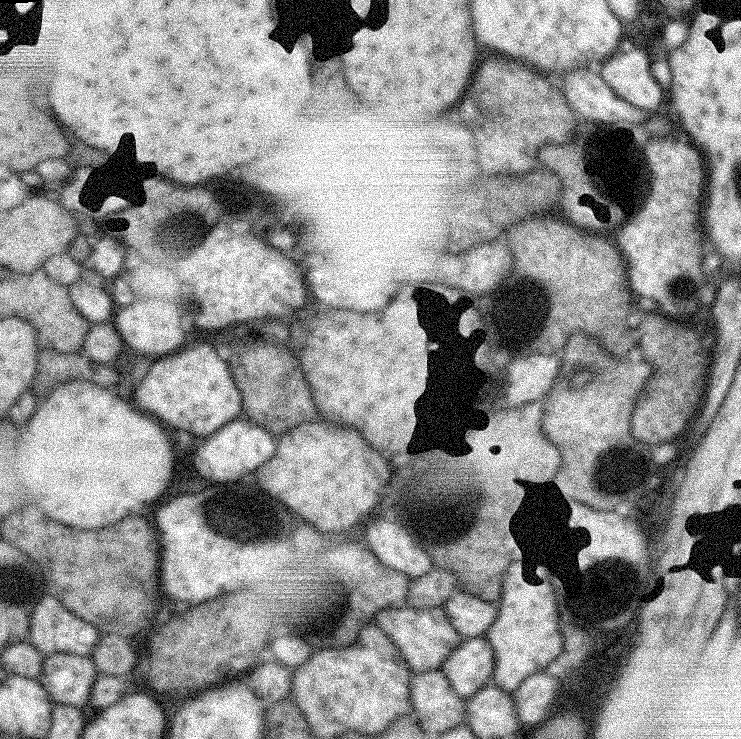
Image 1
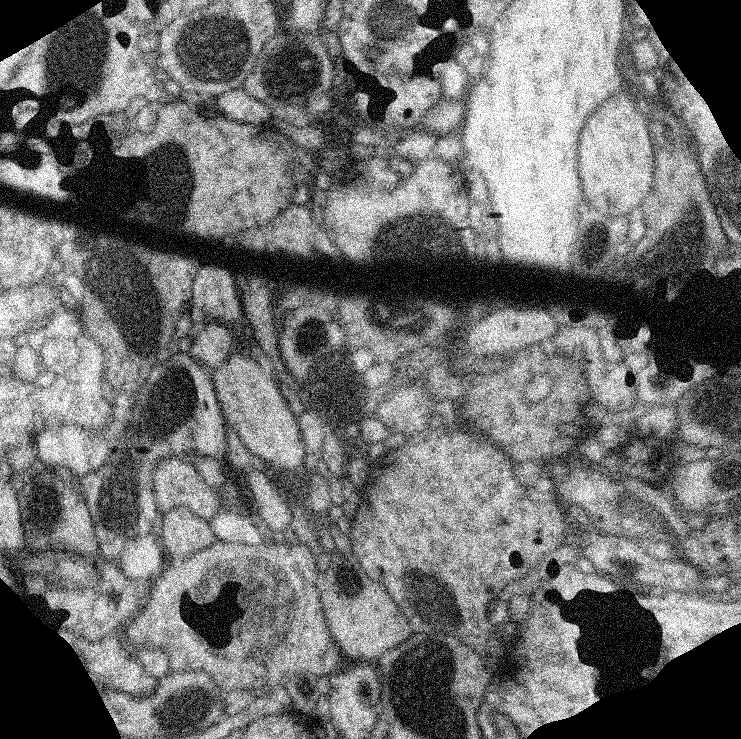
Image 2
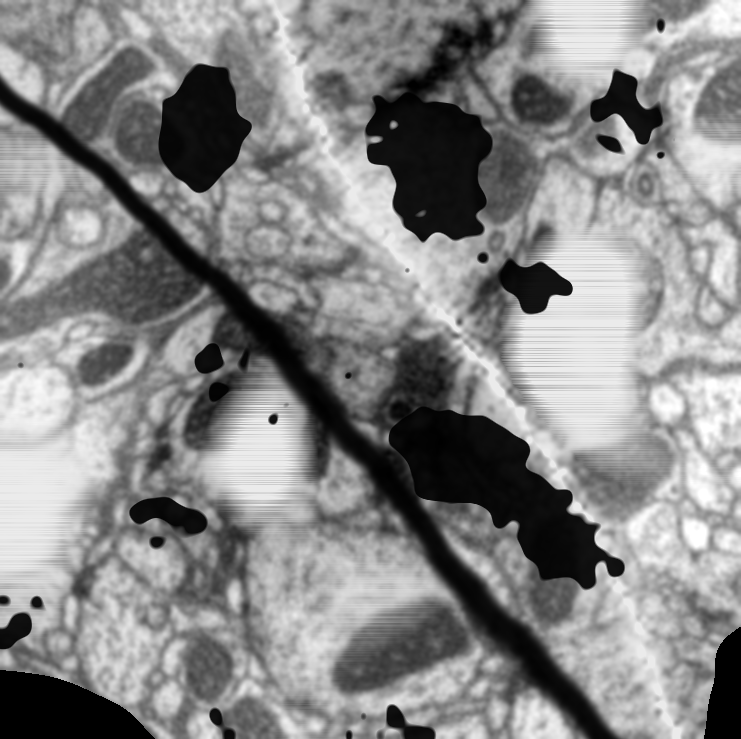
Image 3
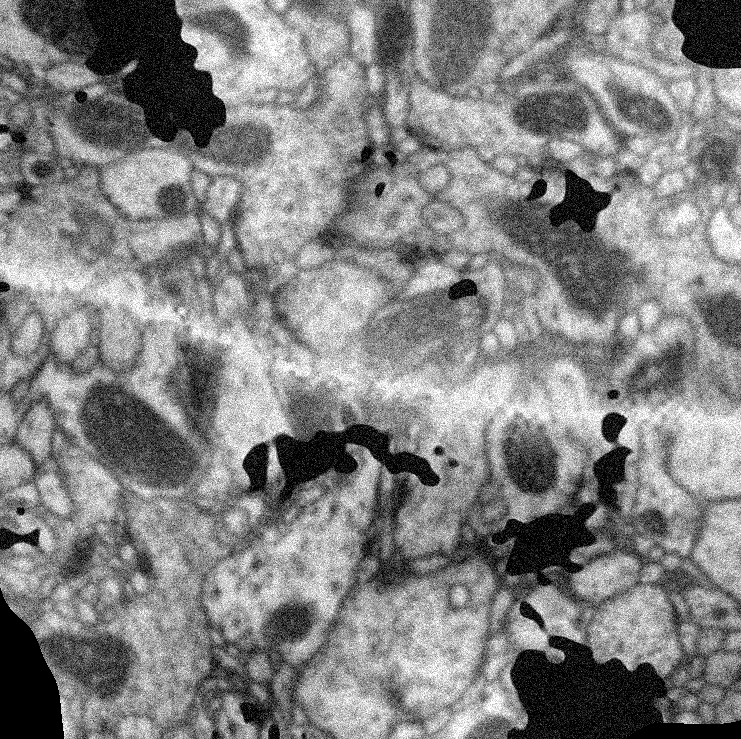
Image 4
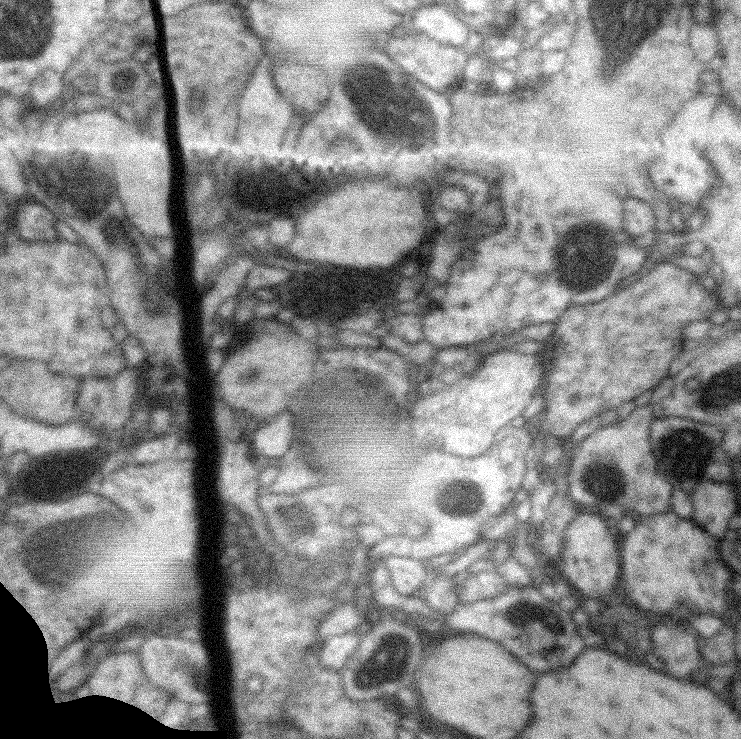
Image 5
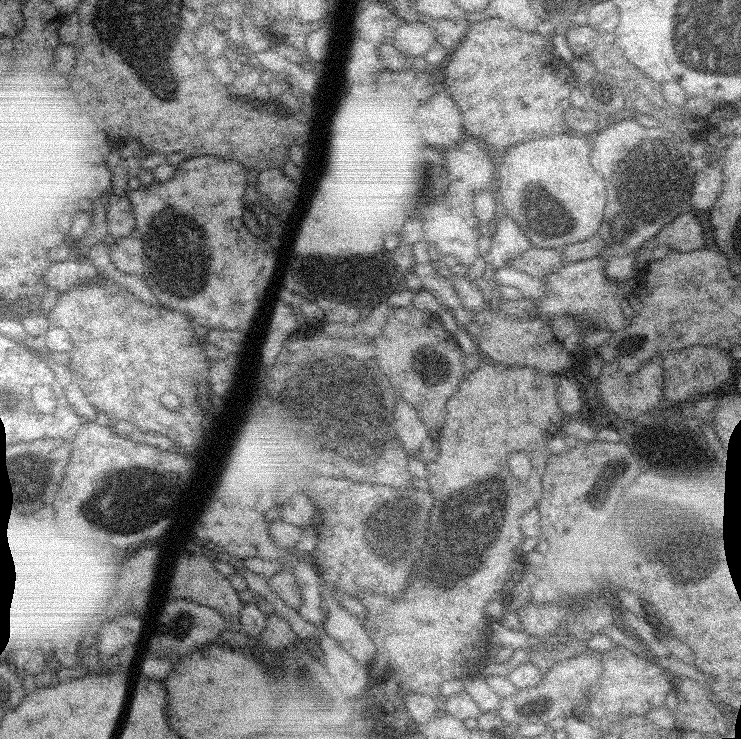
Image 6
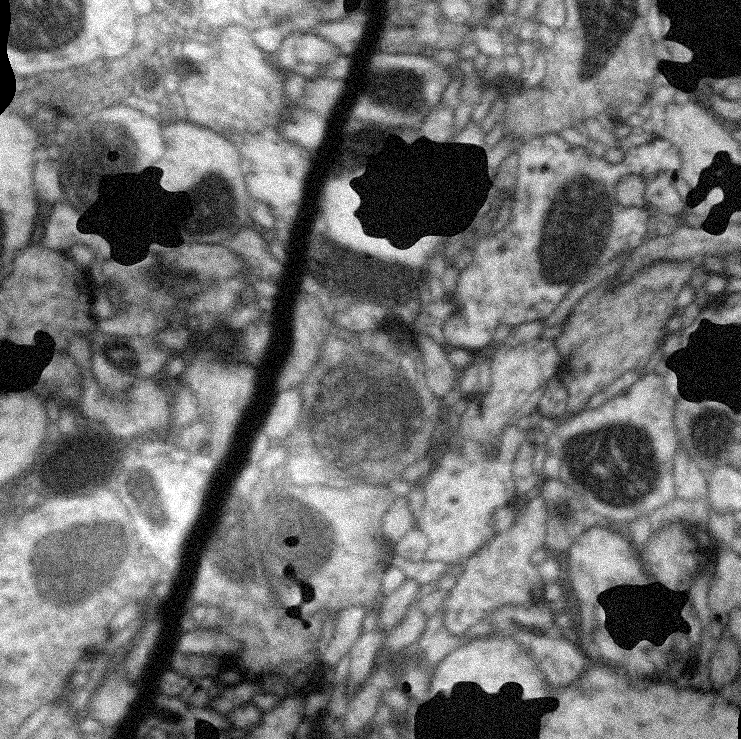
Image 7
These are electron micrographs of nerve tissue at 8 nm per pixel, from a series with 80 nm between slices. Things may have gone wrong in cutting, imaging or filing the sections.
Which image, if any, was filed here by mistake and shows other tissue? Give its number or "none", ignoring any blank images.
1

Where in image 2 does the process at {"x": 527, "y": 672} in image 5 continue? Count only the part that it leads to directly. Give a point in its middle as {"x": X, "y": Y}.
{"x": 616, "y": 161}

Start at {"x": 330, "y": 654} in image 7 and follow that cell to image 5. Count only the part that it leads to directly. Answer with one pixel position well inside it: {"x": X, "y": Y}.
{"x": 341, "y": 622}

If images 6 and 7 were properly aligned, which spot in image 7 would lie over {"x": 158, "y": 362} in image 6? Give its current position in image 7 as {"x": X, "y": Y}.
{"x": 596, "y": 332}

